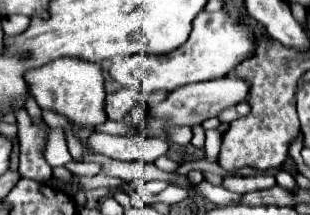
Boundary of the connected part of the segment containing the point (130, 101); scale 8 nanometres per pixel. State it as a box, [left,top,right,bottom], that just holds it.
[107,89,135,121]

